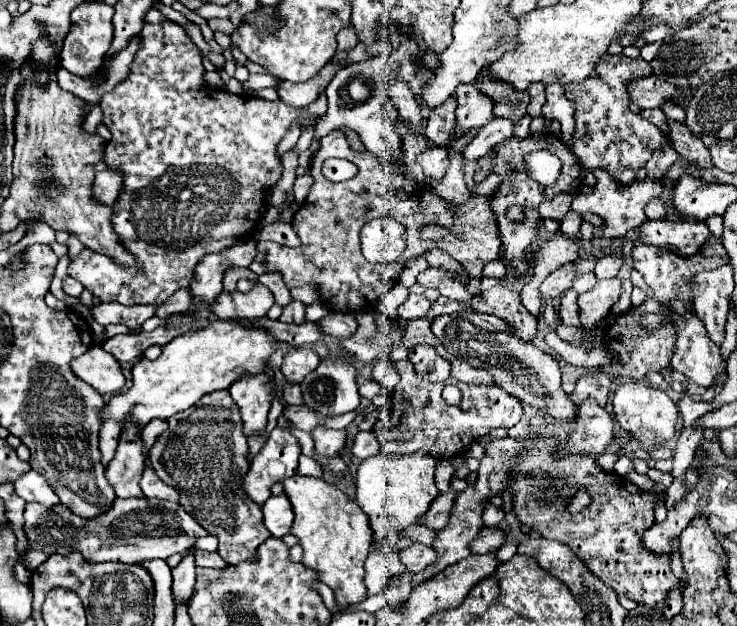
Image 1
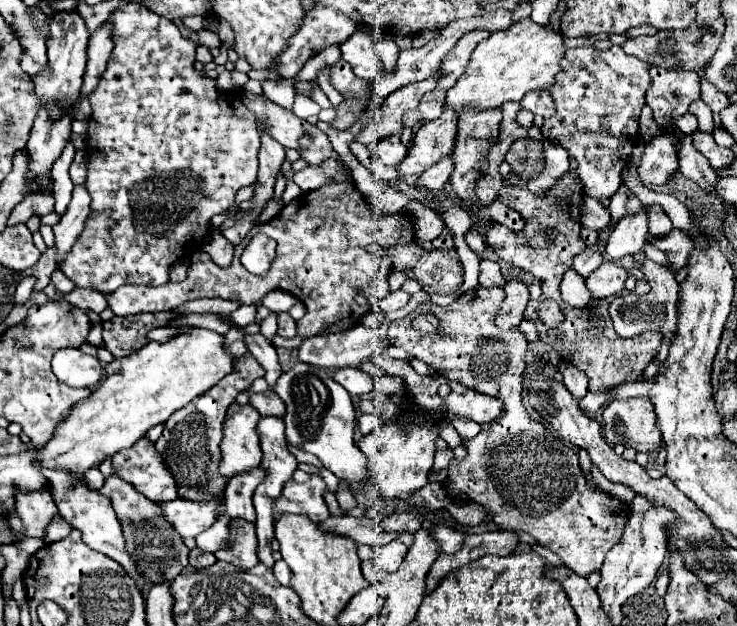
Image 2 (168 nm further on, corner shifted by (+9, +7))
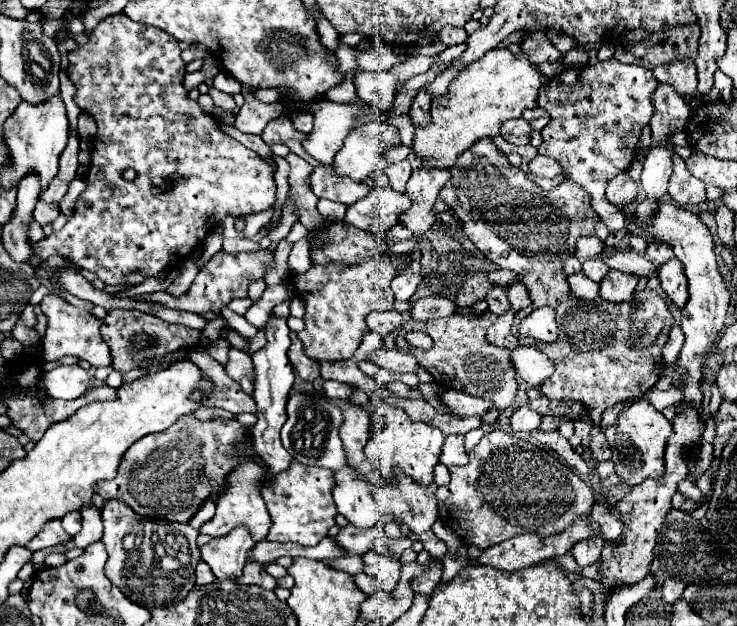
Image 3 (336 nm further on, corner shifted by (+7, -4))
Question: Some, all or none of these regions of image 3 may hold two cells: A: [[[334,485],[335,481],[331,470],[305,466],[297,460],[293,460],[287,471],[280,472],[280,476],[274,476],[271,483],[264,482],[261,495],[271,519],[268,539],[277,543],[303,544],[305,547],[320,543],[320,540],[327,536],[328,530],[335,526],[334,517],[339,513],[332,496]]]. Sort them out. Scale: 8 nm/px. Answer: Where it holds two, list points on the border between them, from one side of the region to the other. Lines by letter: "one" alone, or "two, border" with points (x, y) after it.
A: one

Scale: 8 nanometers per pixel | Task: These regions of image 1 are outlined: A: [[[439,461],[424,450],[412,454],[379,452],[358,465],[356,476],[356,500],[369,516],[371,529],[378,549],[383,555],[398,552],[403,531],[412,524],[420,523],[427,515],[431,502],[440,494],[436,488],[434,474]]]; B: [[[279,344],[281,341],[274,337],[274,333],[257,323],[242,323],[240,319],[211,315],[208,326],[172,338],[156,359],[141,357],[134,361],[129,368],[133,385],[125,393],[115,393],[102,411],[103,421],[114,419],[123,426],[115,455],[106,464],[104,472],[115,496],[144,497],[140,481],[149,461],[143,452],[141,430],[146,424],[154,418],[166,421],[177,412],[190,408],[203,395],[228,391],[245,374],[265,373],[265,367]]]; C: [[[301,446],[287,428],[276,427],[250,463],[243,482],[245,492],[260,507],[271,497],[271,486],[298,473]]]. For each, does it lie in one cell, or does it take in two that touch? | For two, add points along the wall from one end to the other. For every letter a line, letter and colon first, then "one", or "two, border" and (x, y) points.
A: one
B: two, border (123, 425), (123, 420), (128, 415), (141, 428)
C: one

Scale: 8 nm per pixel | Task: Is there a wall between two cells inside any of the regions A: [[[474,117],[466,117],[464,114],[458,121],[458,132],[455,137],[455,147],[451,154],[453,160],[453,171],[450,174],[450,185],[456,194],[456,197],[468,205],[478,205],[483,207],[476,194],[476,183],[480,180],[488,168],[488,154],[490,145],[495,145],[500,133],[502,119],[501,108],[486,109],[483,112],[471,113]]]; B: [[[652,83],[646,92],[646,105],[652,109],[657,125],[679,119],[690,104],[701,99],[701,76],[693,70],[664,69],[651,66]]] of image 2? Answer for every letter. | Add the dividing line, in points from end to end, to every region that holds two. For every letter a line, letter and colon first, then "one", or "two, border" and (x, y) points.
A: one
B: one

